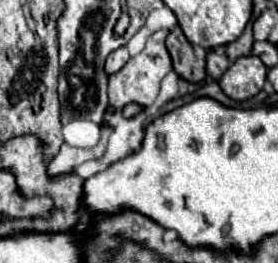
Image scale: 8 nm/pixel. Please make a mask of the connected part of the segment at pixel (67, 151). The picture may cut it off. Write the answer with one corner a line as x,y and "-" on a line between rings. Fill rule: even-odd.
104,141
98,143
98,147
94,147
94,149
74,149
74,147
62,145
58,155
48,165
48,177
50,179
58,179
64,173
72,173
72,171
76,171
78,165
82,165
82,163
86,163
90,159
102,157
104,151
106,151
106,143

